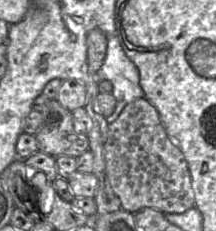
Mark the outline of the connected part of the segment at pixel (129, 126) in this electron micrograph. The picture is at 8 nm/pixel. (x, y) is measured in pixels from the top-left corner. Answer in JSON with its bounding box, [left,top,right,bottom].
[104,97,195,214]

